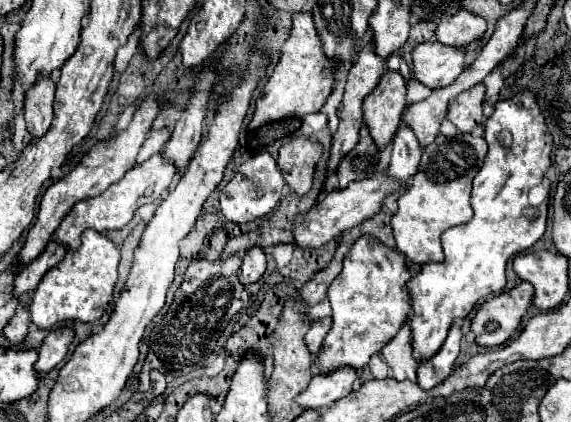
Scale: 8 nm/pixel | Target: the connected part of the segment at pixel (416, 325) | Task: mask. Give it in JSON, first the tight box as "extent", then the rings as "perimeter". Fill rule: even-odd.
{"extent":[406,92,552,390],"perimeter":[[[520,92],[510,100],[500,100],[494,114],[486,120],[484,138],[488,142],[488,156],[474,178],[470,196],[474,218],[442,234],[442,246],[446,254],[444,264],[422,264],[420,272],[406,284],[412,304],[412,316],[408,316],[406,322],[412,330],[412,356],[416,362],[420,362],[418,384],[424,390],[438,386],[452,374],[462,338],[460,326],[452,322],[466,318],[480,300],[488,300],[500,294],[506,286],[506,262],[538,242],[546,230],[548,202],[542,202],[536,208],[534,220],[524,216],[524,210],[530,206],[530,188],[536,184],[542,184],[544,188],[550,186],[546,170],[552,164],[552,136],[546,128],[534,94]],[[502,132],[512,134],[510,146],[500,142]]]}

